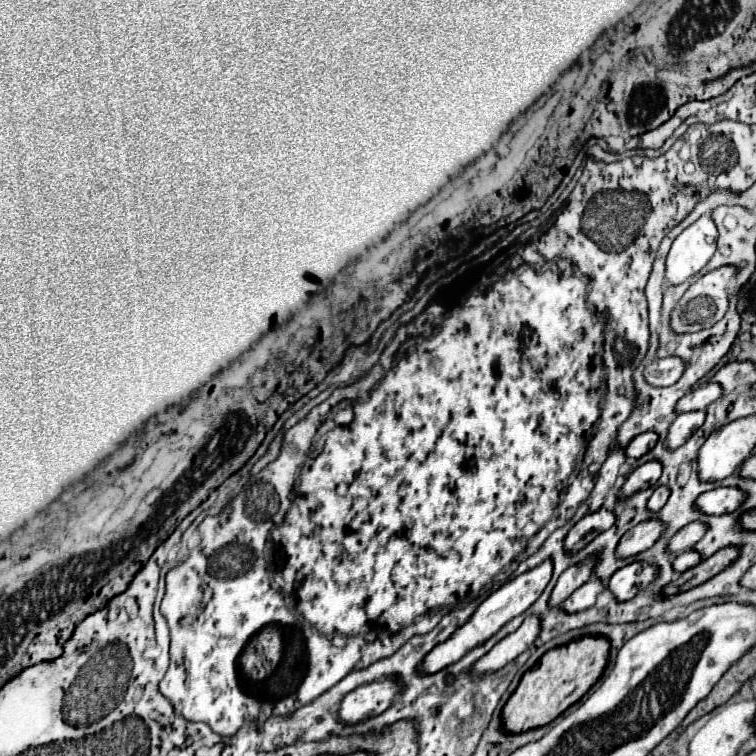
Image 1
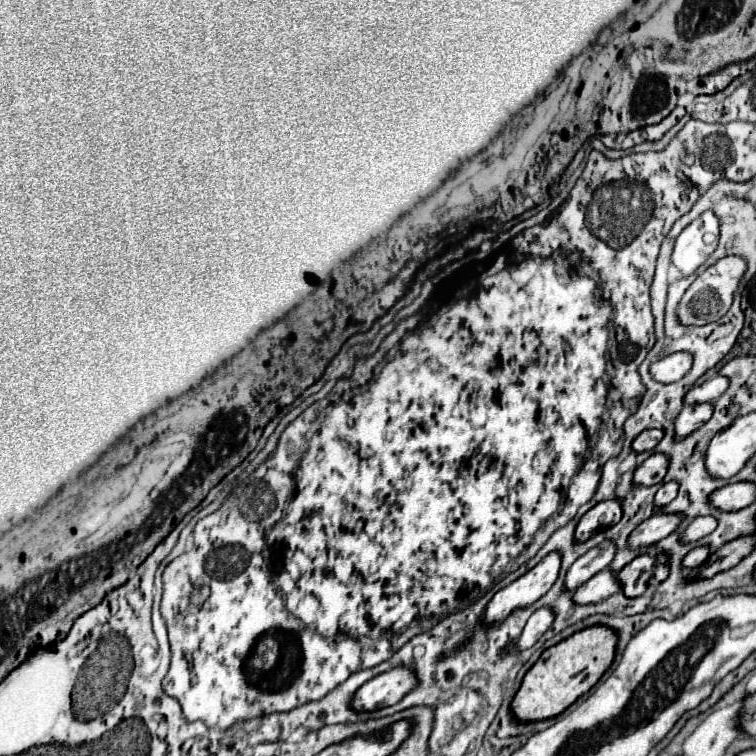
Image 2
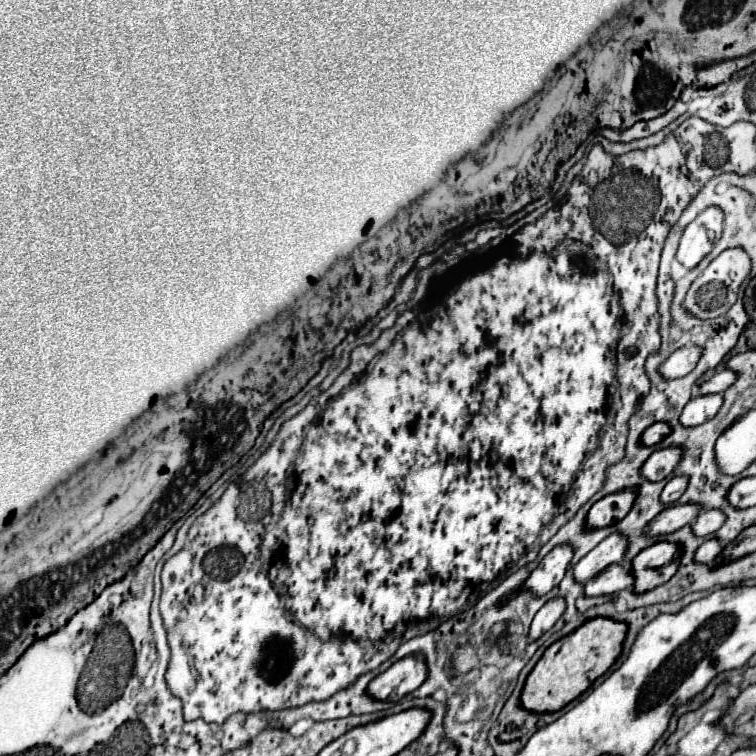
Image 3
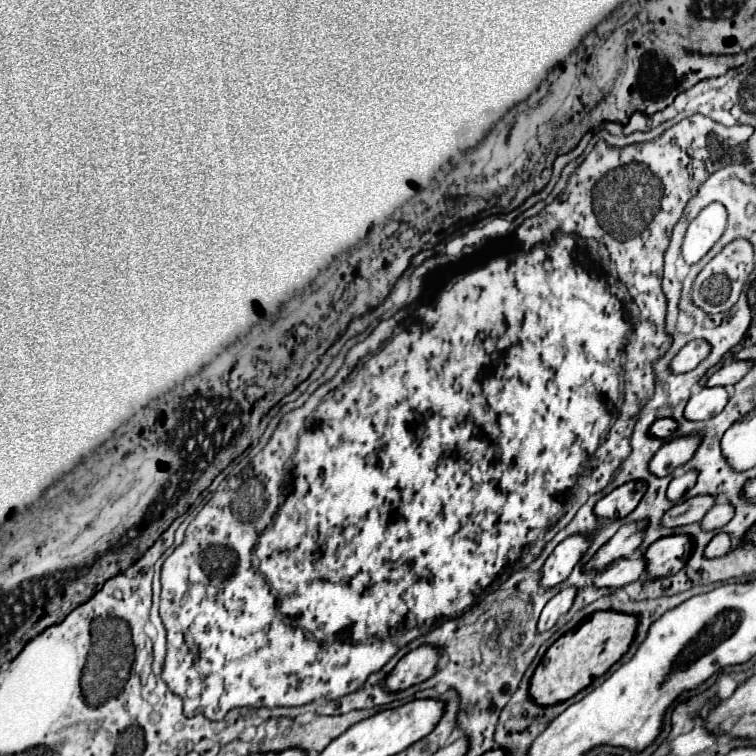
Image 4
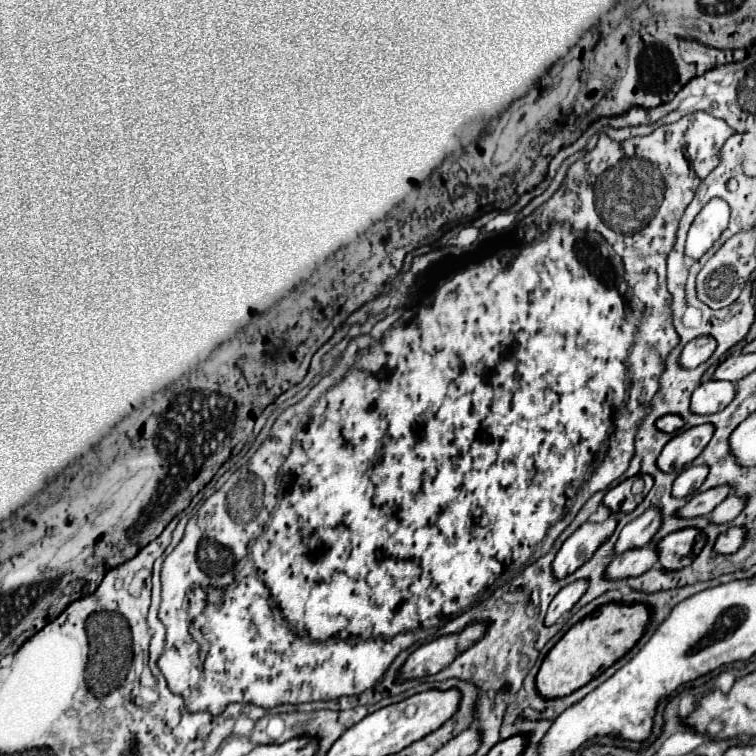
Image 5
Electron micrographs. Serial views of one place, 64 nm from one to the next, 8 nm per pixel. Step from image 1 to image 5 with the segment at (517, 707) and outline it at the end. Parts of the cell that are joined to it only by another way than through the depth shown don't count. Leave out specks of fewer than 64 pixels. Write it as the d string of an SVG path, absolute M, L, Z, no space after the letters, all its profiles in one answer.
M610 602L594 610L594 614L582 618L562 636L562 640L544 658L536 676L536 688L540 688L540 694L566 696L576 688L588 684L594 676L602 674L608 666L620 660L642 638L646 626L650 624L650 616L652 608L648 604Z

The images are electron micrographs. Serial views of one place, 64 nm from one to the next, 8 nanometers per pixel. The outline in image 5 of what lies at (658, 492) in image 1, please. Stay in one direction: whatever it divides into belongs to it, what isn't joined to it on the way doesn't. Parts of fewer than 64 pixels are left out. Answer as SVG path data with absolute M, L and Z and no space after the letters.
M690 466L684 472L680 472L674 486L672 486L672 496L676 496L676 498L690 496L692 492L696 492L704 484L708 472L710 472L708 466Z

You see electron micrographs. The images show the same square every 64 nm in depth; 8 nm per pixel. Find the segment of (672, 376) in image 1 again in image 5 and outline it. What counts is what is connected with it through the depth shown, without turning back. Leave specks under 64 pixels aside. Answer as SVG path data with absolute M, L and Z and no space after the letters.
M698 336L684 346L680 364L684 368L696 368L704 364L714 354L714 350L716 350L716 340L712 336Z

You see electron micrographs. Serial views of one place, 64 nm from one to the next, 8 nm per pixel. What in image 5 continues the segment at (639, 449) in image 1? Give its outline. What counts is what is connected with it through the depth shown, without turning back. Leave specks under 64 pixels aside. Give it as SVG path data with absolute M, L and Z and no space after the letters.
M678 414L662 416L662 418L656 422L656 428L660 428L662 432L670 432L670 434L678 432L682 426L684 426L684 420L682 420L682 416L678 416Z

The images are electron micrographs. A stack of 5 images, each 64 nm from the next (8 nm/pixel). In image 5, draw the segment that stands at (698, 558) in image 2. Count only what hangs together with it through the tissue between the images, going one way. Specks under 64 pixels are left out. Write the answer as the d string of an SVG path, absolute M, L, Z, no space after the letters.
M730 526L726 534L720 534L716 540L714 550L720 554L734 554L746 542L748 530L742 526Z

